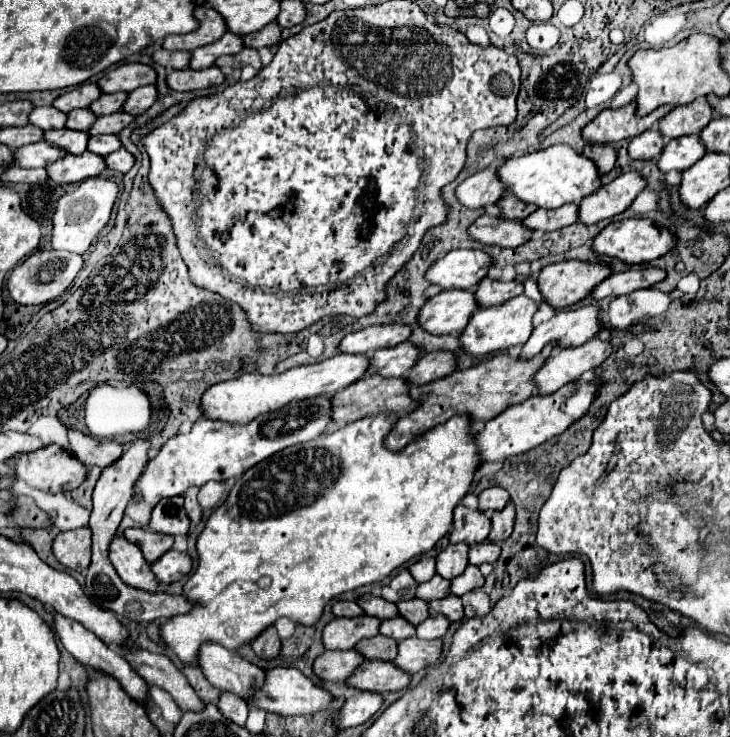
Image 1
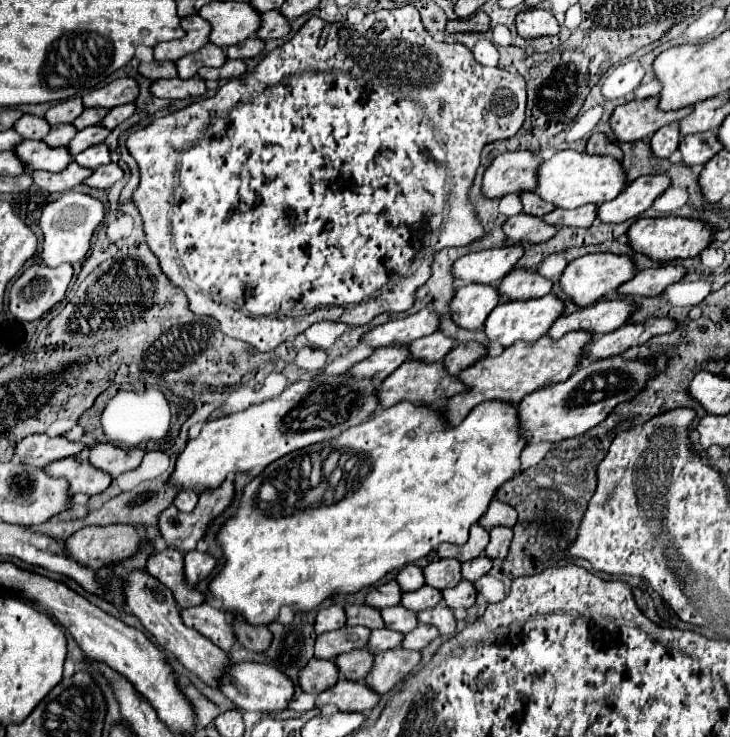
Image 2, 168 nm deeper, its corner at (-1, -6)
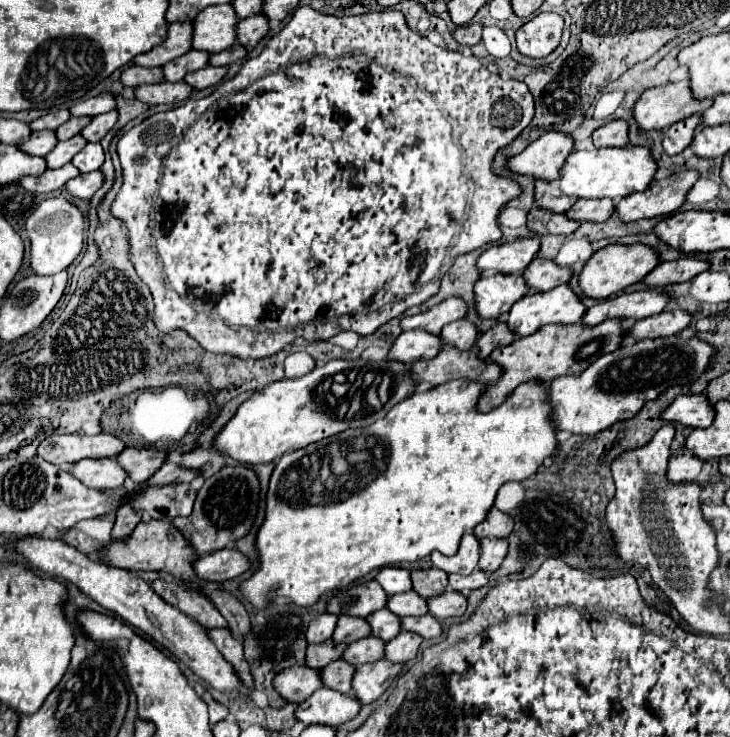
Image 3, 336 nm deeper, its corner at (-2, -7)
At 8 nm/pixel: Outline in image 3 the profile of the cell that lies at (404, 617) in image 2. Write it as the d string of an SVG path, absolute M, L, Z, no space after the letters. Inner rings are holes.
M378 610L374 614L370 614L366 618L366 622L370 624L370 630L372 630L372 636L388 642L390 638L394 638L394 634L398 634L402 628L398 626L400 618L394 618L394 614L390 614L388 610Z

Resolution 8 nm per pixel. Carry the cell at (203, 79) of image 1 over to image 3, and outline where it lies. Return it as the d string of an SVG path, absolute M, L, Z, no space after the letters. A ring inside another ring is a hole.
M160 82L160 84L142 84L134 88L136 100L144 104L180 104L188 100L192 88L184 82Z

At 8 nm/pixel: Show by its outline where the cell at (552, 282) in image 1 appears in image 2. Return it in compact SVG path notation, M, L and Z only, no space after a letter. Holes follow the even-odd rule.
M593 253L593 255L585 255L571 261L559 279L559 287L563 289L567 297L571 297L571 301L577 307L587 307L595 303L599 297L615 291L625 279L631 279L633 275L635 275L635 269L629 257L613 255L613 253Z

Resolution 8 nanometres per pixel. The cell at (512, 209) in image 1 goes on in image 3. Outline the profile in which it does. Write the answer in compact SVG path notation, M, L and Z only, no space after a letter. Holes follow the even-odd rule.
M536 180L536 204L546 208L546 210L554 210L554 212L566 212L578 198L574 196L566 196L562 194L562 190L558 188L556 182L544 182L544 180Z

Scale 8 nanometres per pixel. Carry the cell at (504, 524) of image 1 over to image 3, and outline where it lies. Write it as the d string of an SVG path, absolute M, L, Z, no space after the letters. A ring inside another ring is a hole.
M486 538L486 540L482 540L480 542L480 562L478 562L478 568L480 570L484 570L484 572L494 572L500 564L502 564L502 560L504 560L504 556L506 556L506 550L508 550L508 546L506 546L506 540L496 540L496 538Z

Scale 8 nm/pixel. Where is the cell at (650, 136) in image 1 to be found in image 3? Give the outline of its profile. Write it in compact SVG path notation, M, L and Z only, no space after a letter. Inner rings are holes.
M694 114L690 118L684 118L676 124L672 124L668 130L664 130L664 150L674 156L674 154L680 154L686 146L690 146L692 138L694 138L694 130L696 126L702 122L700 114Z

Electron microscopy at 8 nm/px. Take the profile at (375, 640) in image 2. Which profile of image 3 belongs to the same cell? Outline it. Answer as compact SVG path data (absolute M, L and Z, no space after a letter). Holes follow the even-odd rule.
M368 636L368 638L362 638L354 644L348 644L342 658L346 662L350 662L352 666L360 666L360 664L366 664L366 662L376 662L376 660L382 658L382 646L384 646L384 642L378 642L378 638Z

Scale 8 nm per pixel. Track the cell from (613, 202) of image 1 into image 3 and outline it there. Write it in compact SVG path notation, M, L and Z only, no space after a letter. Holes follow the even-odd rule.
M684 170L664 180L654 180L650 190L626 196L616 204L616 212L622 222L636 222L642 218L656 218L676 212L692 190L700 174L696 170Z

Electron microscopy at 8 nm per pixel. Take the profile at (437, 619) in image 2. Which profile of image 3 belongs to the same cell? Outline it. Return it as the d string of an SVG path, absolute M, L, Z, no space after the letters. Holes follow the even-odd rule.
M430 614L418 616L418 618L414 618L414 616L402 618L400 624L402 624L402 628L404 628L406 632L414 632L414 634L422 636L424 640L432 640L432 638L438 638L438 636L442 634L440 622L434 620L434 618L430 618Z

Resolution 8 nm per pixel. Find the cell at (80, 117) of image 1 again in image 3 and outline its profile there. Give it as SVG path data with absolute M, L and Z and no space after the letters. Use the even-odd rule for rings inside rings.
M42 130L42 132L32 132L30 138L20 144L20 152L24 154L30 154L30 156L46 156L50 152L50 148L56 146L56 134L52 130Z

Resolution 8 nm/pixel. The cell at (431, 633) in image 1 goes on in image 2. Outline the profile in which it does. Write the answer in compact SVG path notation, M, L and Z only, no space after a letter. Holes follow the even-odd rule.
M417 625L417 629L413 629L411 633L405 635L403 639L403 647L405 649L417 649L421 651L423 647L427 647L435 637L439 635L439 631L433 625Z

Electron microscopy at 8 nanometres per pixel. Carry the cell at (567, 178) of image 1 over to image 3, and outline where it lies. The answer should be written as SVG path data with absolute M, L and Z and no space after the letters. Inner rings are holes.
M626 146L626 148L596 148L590 152L572 152L562 168L562 178L558 180L560 190L568 196L578 198L600 199L612 198L620 202L622 198L644 192L656 174L656 160L648 146Z

